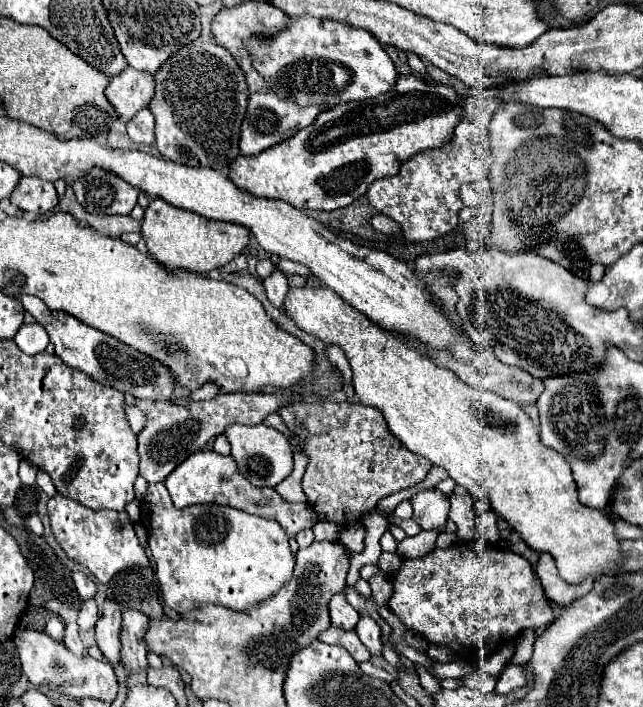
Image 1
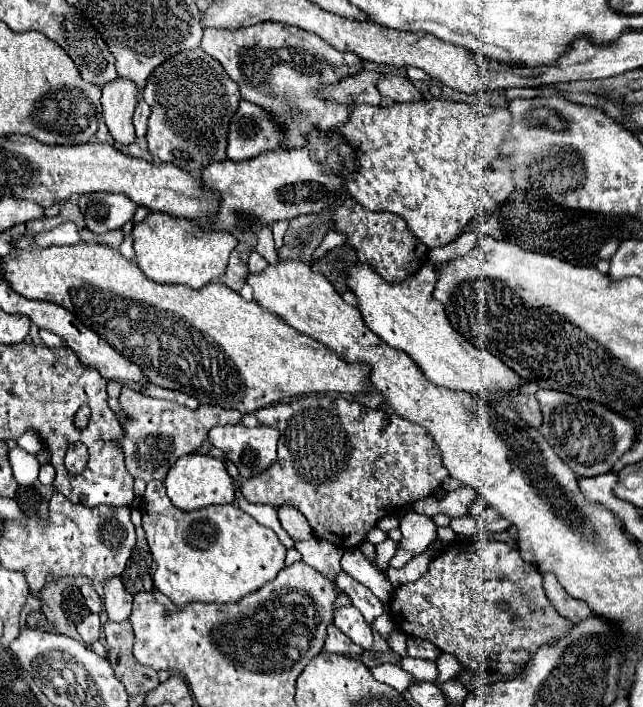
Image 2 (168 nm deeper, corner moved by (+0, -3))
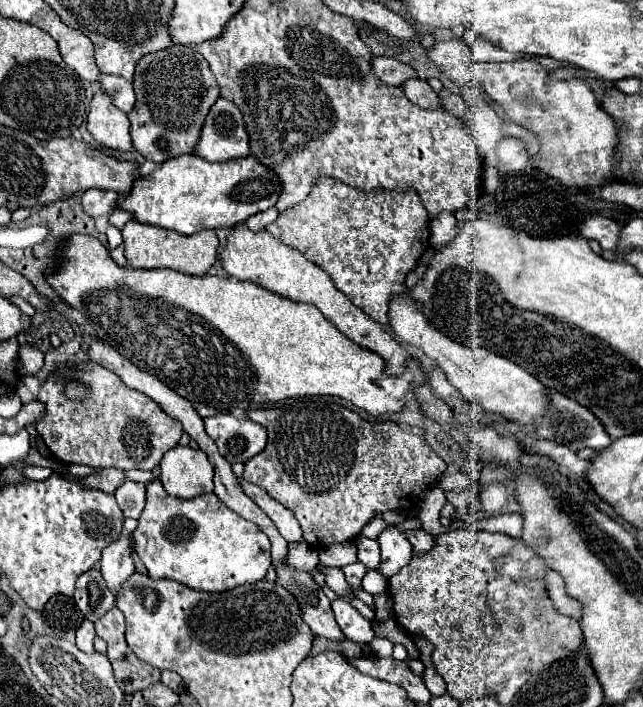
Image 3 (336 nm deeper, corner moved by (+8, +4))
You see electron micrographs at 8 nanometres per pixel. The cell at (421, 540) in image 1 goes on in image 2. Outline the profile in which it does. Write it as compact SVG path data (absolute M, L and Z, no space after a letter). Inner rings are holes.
M385 539L383 543L379 543L379 545L375 545L375 565L379 567L379 569L383 569L386 571L389 567L389 561L391 561L391 557L395 555L395 551L397 551L397 541L393 541L393 539Z

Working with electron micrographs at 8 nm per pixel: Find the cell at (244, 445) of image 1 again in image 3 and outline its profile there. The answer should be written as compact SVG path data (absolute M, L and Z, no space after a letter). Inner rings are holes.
M231 414L205 418L205 432L209 434L209 438L213 438L221 456L231 464L245 464L267 444L267 430L263 426L247 418L237 420Z

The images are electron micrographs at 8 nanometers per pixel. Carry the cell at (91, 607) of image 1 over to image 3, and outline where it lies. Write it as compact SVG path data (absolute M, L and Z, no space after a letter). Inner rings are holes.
M83 620L77 628L77 646L83 652L93 652L93 638L95 638L95 626L89 620Z

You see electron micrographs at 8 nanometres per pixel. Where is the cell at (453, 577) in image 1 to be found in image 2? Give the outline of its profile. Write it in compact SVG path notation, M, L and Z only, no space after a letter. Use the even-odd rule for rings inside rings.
M495 539L461 541L439 553L429 563L429 571L419 581L395 589L389 601L389 615L395 627L405 635L431 641L443 653L455 655L467 671L481 673L481 663L487 663L491 673L501 675L521 675L541 645L553 645L553 641L565 637L571 627L571 623L549 603L537 567L523 561L519 549Z

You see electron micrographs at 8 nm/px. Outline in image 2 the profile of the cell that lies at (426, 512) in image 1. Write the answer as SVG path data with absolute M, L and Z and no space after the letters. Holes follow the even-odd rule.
M409 511L403 515L401 531L403 531L401 547L389 563L391 567L397 567L397 569L403 567L409 559L423 553L437 539L437 525L433 523L433 519L419 515L415 511L413 513Z

